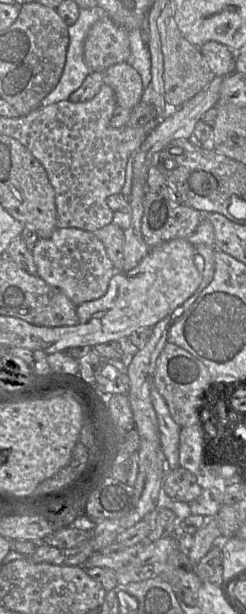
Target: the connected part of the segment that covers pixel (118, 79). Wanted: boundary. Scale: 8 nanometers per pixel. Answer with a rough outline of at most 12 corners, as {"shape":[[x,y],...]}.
{"shape":[[123,62],[110,66],[104,83],[117,106],[133,109],[145,88],[140,74]]}

